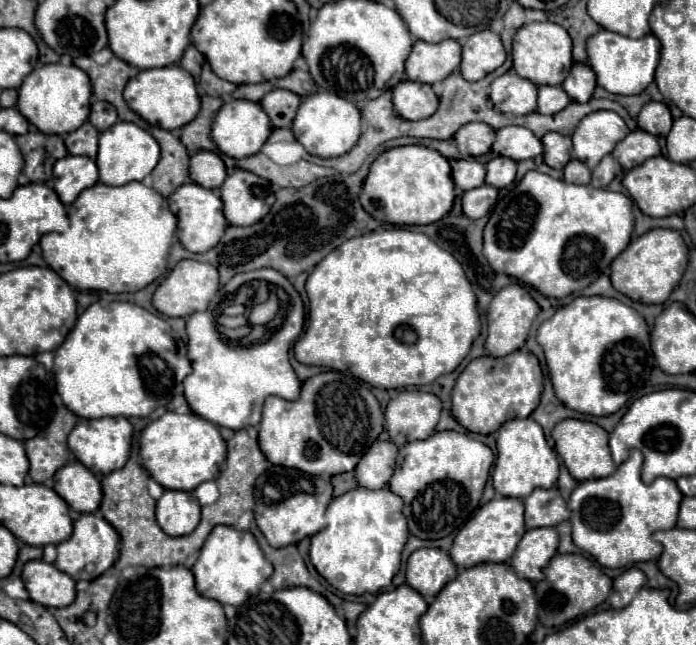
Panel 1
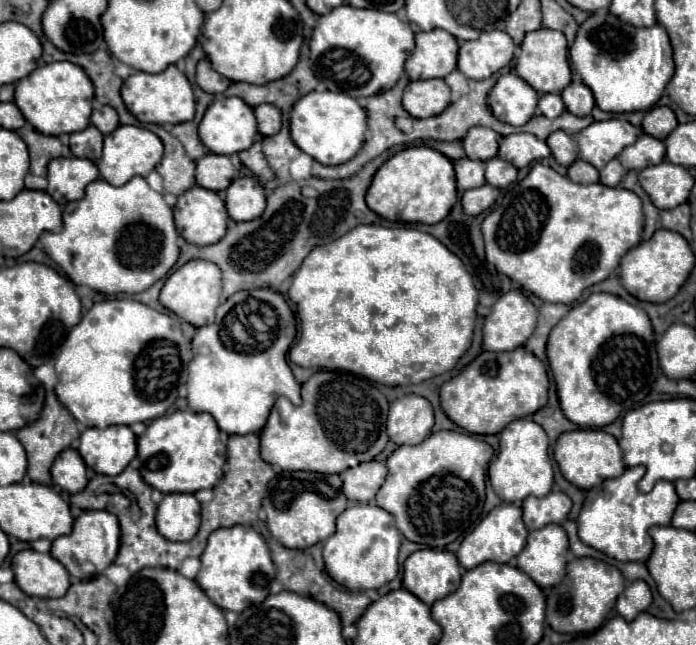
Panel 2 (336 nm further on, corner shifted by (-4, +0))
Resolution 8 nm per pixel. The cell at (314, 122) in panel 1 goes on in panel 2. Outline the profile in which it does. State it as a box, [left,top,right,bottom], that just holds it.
[291,90,367,166]

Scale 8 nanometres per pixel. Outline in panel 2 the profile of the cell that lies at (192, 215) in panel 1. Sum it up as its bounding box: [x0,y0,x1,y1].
[175,186,227,246]

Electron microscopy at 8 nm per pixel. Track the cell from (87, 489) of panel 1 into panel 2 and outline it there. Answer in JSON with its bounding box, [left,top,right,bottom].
[51,448,89,494]

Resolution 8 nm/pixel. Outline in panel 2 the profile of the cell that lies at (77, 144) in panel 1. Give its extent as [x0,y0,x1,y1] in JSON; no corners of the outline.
[71,126,103,160]

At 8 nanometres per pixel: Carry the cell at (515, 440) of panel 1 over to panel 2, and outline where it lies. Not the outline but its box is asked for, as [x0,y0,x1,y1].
[489,418,553,502]

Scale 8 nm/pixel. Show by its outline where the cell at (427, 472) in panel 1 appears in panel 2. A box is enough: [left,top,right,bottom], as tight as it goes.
[377,430,493,548]

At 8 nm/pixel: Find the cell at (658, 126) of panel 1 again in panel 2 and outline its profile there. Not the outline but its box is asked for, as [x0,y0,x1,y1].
[643,106,677,140]

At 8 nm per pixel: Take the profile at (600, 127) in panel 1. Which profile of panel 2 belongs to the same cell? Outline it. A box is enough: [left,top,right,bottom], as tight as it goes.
[577,118,637,170]

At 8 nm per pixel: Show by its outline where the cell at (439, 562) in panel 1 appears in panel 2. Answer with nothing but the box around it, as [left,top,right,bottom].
[403,548,461,606]

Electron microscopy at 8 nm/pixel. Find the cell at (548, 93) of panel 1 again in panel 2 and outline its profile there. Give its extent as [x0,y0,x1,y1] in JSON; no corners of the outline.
[539,94,565,118]

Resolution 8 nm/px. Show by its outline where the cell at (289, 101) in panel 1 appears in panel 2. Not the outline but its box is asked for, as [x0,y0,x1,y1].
[255,104,281,136]

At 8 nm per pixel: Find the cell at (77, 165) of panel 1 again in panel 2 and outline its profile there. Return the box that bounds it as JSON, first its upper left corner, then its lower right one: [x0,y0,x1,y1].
[49,158,99,204]

